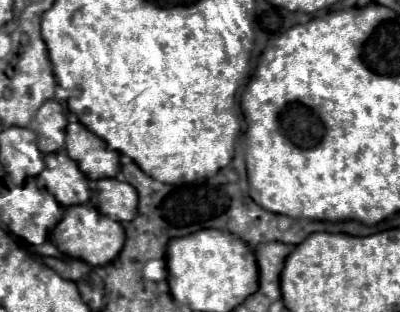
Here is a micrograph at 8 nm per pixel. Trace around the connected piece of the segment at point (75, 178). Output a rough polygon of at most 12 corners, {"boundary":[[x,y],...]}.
{"boundary":[[47,154],[37,186],[61,206],[85,204],[89,186],[75,160]]}

